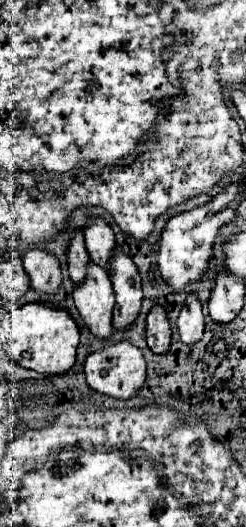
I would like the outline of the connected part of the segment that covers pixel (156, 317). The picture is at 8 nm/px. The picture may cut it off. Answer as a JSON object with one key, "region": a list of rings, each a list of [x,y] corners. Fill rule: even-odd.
{"region":[[[155,304],[147,314],[147,346],[155,354],[167,352],[171,342],[171,324],[161,304]]]}

